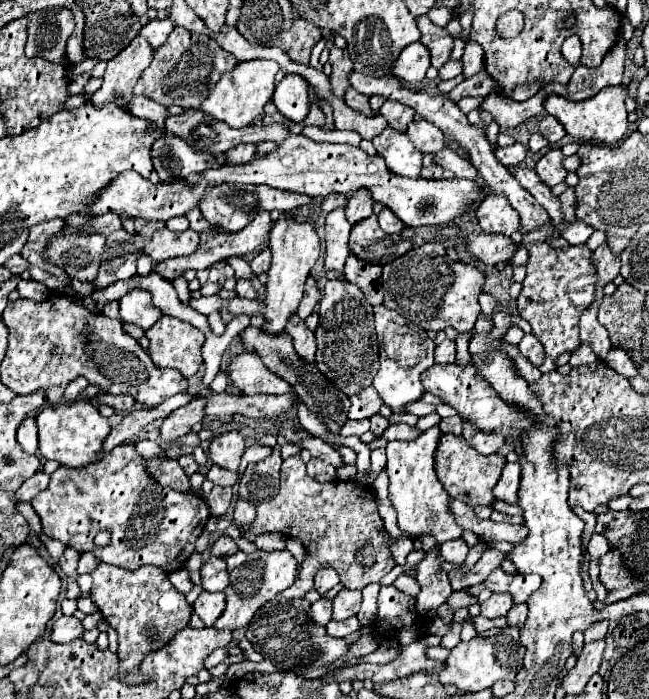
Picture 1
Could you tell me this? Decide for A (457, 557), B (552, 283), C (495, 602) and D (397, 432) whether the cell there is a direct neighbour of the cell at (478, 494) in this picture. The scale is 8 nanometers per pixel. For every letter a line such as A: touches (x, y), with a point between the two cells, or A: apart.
A: apart
B: apart
C: apart
D: apart

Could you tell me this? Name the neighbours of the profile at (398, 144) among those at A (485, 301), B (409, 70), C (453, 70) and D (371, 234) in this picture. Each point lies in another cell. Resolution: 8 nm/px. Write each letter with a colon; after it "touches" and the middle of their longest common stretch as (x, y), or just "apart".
A: apart
B: apart
C: apart
D: apart

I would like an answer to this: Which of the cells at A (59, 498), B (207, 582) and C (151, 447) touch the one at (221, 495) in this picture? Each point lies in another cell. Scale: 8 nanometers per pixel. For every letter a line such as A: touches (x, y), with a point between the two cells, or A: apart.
A: touches (207, 505)
B: apart
C: apart

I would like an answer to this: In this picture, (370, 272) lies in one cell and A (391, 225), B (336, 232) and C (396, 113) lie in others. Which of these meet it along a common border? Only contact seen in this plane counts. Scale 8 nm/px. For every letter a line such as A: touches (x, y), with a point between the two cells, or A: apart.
A: apart
B: touches (343, 267)
C: apart

